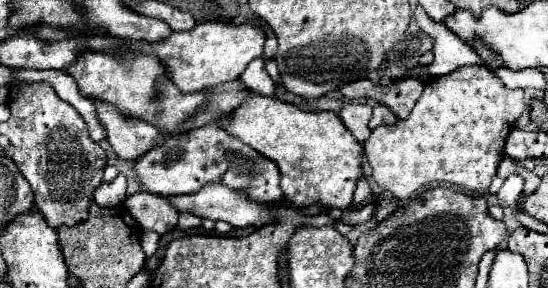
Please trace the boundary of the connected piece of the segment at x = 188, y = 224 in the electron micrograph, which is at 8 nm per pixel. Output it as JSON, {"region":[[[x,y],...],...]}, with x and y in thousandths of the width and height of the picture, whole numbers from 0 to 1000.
{"region":[[[327,740],[327,795],[349,795],[349,788],[367,788],[363,753],[349,747],[349,740]]]}

